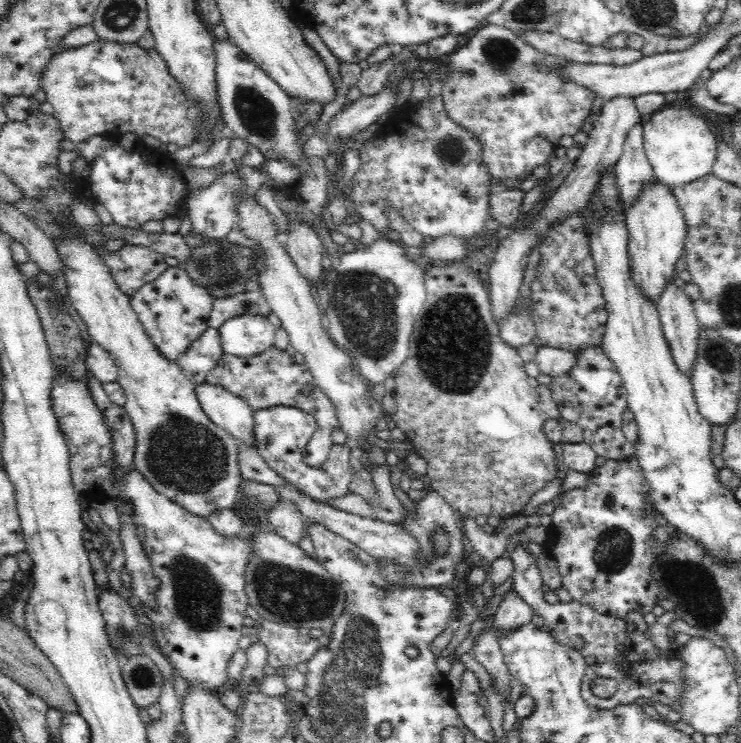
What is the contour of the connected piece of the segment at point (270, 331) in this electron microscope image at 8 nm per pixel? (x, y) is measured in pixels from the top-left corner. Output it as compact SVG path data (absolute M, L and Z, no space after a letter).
M244 314L220 325L223 352L248 357L266 352L274 345L276 327L260 314Z

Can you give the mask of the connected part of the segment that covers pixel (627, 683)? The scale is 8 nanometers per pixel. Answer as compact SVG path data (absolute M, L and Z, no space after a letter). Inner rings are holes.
M526 544L516 546L510 552L509 559L513 562L513 590L528 606L534 609L535 614L542 616L545 628L551 629L551 636L555 642L564 644L576 650L587 663L585 676L581 683L581 694L587 704L601 710L612 709L624 704L636 704L636 700L643 698L646 701L658 701L663 705L676 710L680 704L684 691L682 684L682 668L684 662L678 659L675 651L670 651L663 657L652 641L646 637L646 630L650 629L640 612L630 612L628 617L614 618L606 614L598 614L590 605L572 601L568 606L552 605L544 599L540 569L536 565L536 557L526 549ZM628 622L634 624L634 630L628 631ZM596 678L611 678L618 683L618 690L610 698L595 696L590 684Z

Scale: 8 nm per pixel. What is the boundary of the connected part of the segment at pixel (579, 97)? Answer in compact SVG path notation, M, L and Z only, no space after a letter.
M490 24L480 28L467 44L456 48L445 60L450 65L450 74L445 76L446 82L442 86L444 110L450 120L477 137L481 144L480 161L495 179L516 179L520 182L532 177L536 166L547 163L559 139L580 131L582 121L592 114L596 94L585 86L561 78L559 70L572 62L539 52L504 26Z

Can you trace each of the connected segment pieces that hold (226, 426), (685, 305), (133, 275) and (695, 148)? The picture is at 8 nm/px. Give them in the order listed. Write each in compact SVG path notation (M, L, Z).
M207 382L196 384L195 393L202 410L216 426L237 438L239 443L256 448L254 410L244 399Z
M672 280L660 293L656 308L674 362L678 369L690 379L696 360L698 329L700 328L694 313L693 302Z
M124 245L112 254L98 253L118 289L130 298L141 286L156 280L169 266L164 256L147 247Z
M672 105L656 111L642 126L643 145L653 174L660 183L674 188L703 178L716 162L718 142L702 117L688 108Z

